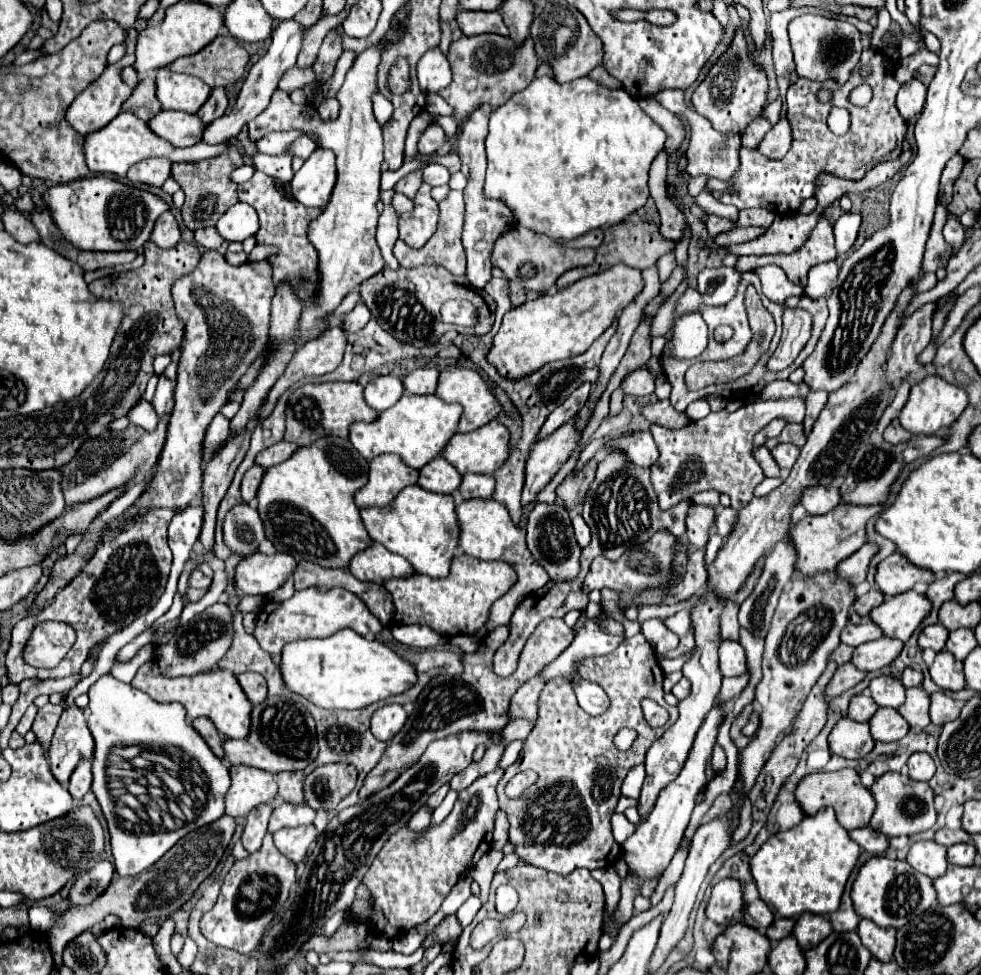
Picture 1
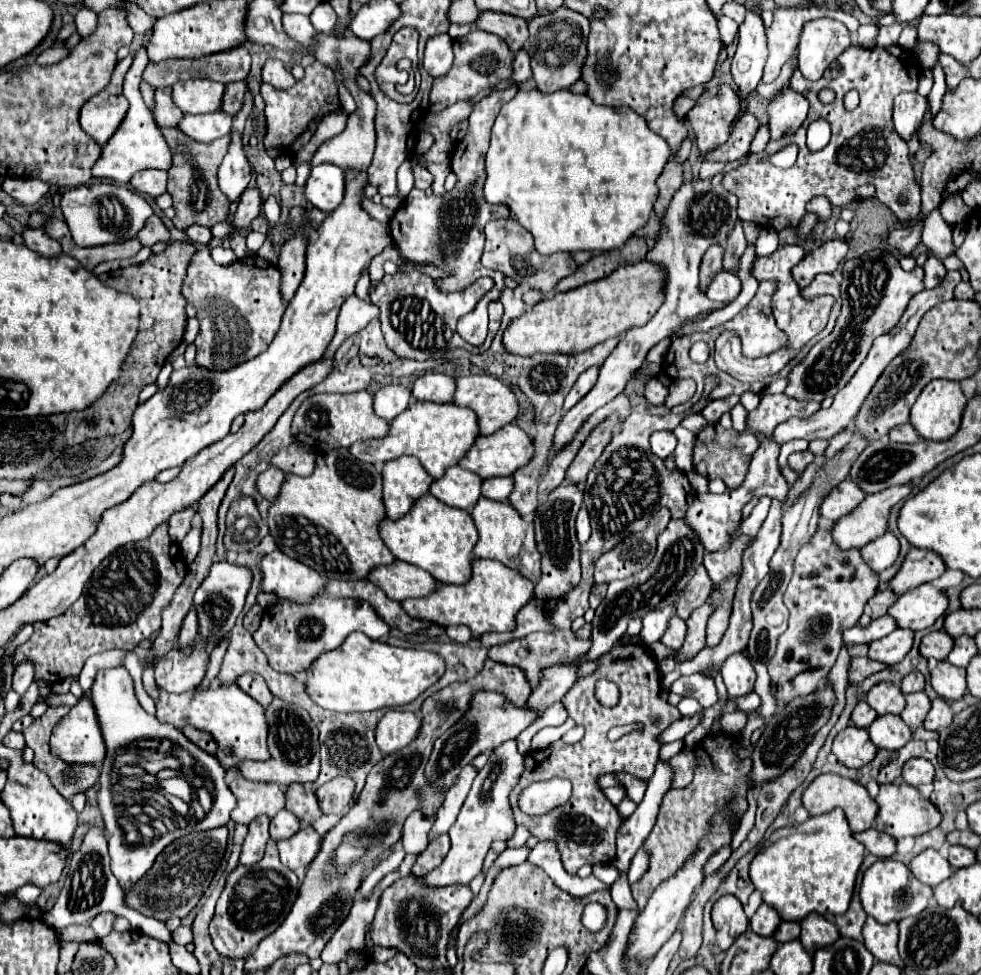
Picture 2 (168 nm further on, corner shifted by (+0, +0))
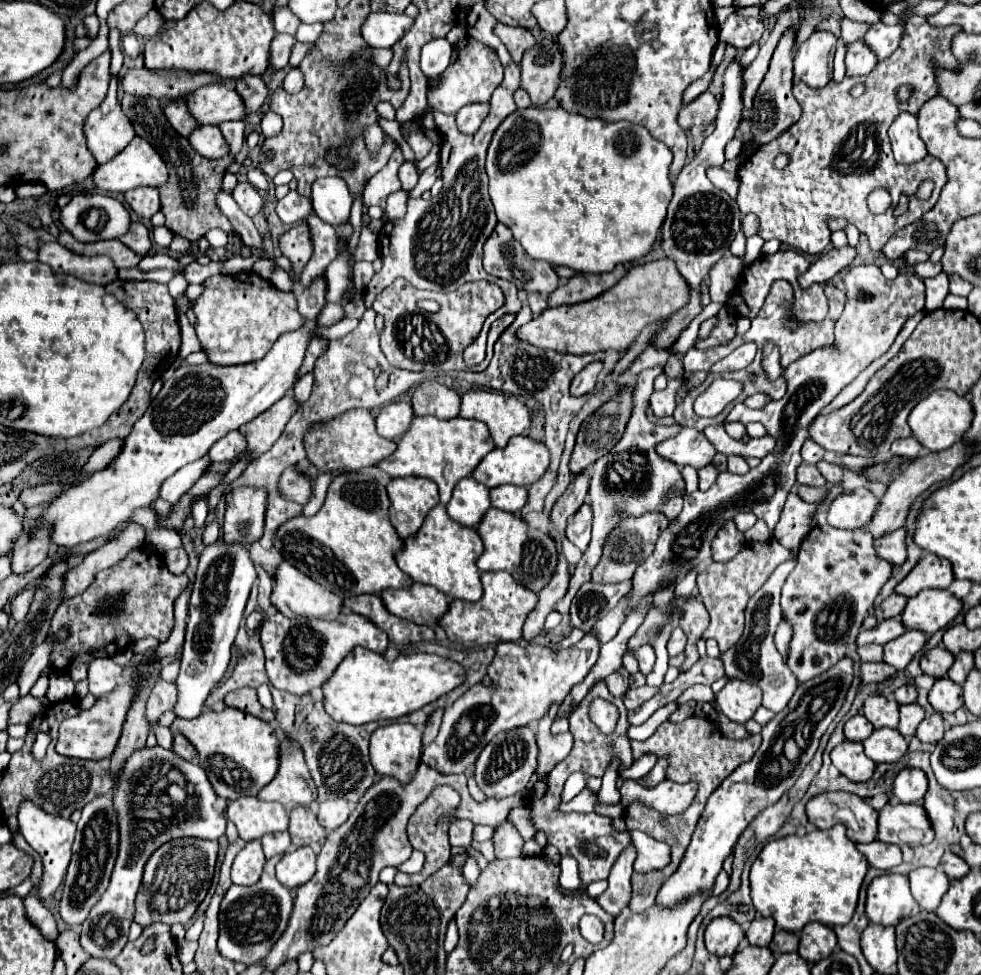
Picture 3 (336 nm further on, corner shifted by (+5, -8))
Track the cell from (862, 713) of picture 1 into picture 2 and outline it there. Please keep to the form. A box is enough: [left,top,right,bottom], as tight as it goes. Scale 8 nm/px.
[852,702,878,728]

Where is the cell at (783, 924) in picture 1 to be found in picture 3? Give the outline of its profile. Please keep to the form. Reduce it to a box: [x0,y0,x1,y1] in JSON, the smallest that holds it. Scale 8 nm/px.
[769,932,799,956]

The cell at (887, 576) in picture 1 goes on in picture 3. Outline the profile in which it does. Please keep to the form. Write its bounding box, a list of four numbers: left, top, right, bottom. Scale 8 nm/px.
[895,552,955,596]

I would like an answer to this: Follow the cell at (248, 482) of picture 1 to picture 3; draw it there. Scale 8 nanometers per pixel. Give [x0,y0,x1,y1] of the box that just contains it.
[279,466,313,504]

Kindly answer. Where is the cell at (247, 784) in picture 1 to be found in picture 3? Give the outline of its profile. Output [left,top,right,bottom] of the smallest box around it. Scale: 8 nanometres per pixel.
[227,796,289,842]

